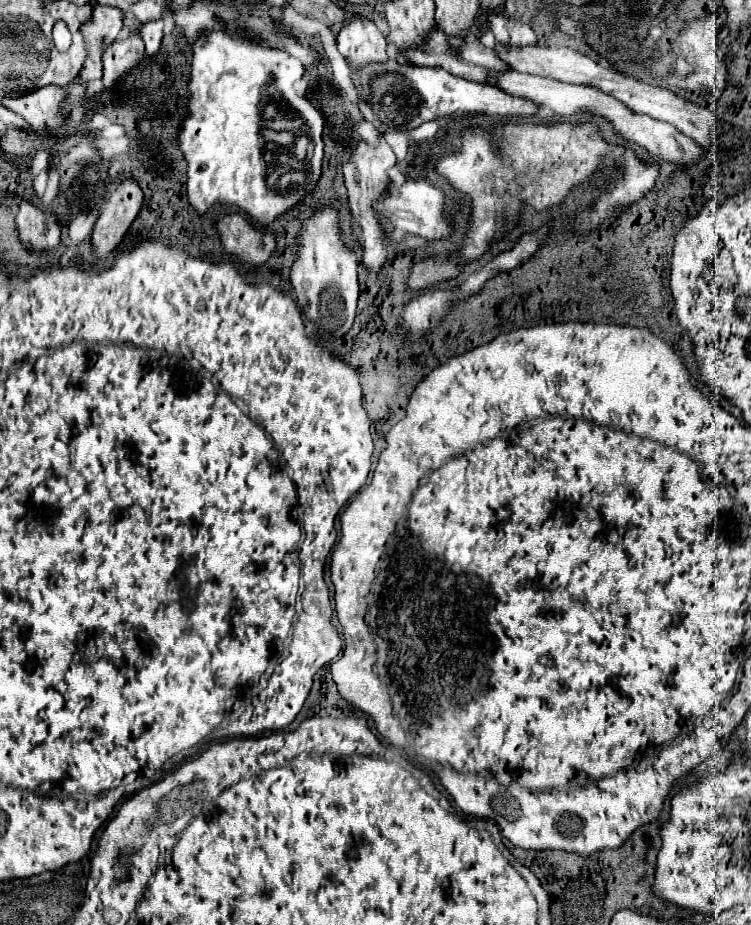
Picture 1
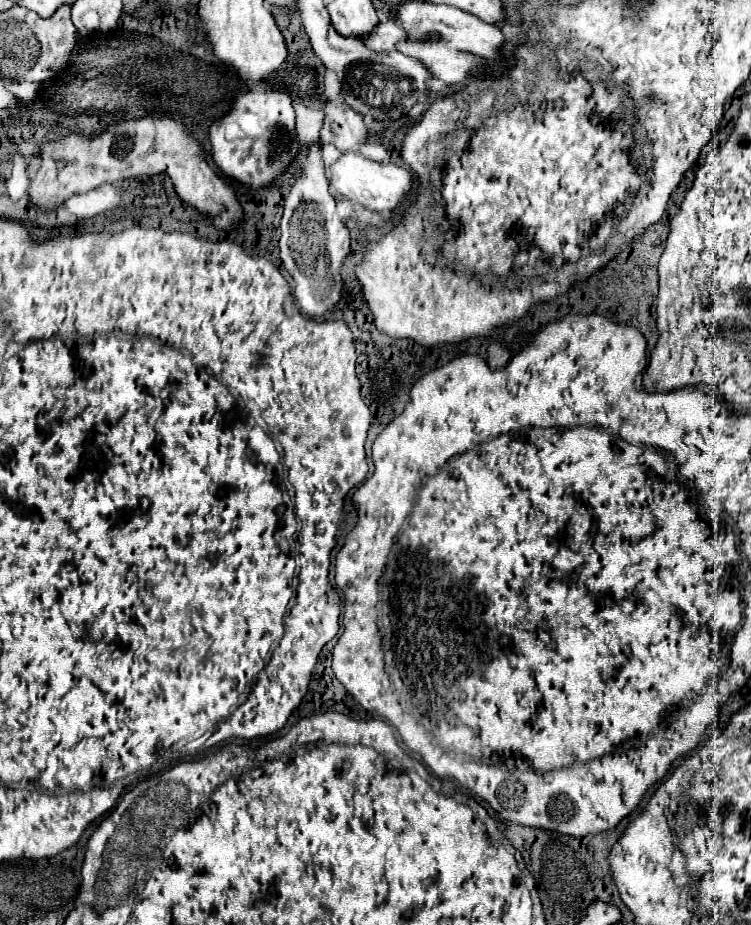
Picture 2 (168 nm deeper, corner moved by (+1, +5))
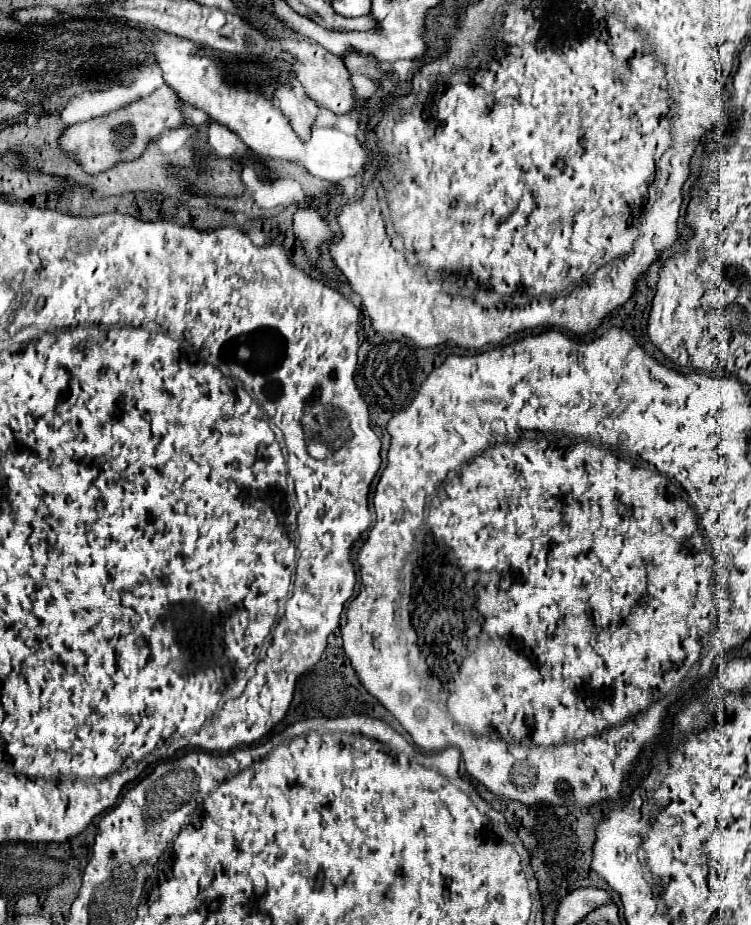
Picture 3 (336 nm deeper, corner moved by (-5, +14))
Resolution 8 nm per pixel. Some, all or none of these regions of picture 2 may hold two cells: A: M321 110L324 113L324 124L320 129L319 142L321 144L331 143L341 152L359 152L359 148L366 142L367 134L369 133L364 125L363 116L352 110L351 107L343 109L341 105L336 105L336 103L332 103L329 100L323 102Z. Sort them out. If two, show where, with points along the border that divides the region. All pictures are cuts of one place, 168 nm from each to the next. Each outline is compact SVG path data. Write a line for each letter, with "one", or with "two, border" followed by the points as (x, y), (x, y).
A: one

